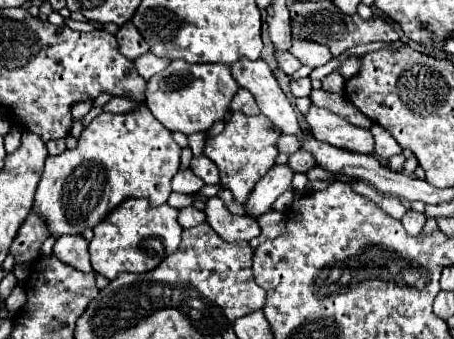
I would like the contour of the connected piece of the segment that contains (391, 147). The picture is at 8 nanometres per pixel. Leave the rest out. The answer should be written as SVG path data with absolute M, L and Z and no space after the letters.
M372 124L370 132L372 132L374 140L376 140L374 154L376 154L378 158L388 160L388 158L390 158L390 156L394 156L394 154L402 154L402 148L398 146L398 142L390 136L390 132L388 132L386 128L382 128L380 124Z

